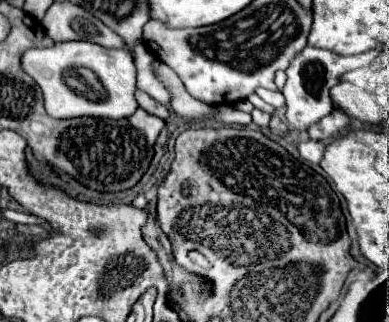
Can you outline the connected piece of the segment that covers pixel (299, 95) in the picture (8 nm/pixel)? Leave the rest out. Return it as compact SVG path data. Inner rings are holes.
M306 47L302 49L302 53L298 53L288 69L286 69L286 75L288 75L288 81L282 89L284 97L286 97L286 117L288 121L294 125L294 129L298 131L306 131L312 123L320 121L324 115L332 113L332 101L330 101L330 95L328 91L340 81L340 77L346 73L346 71L352 71L356 67L362 67L366 65L366 55L354 55L354 57L342 57L338 53L330 53L328 49L314 49L314 47Z

